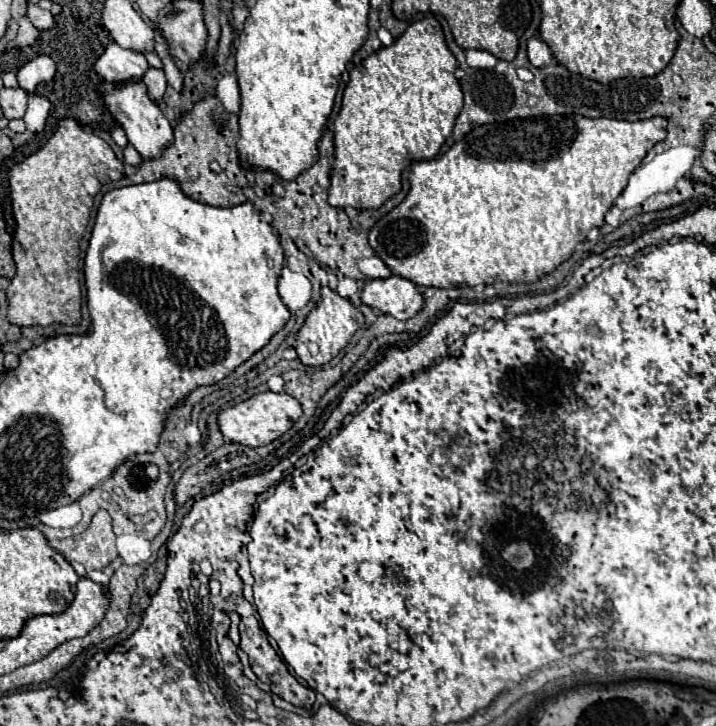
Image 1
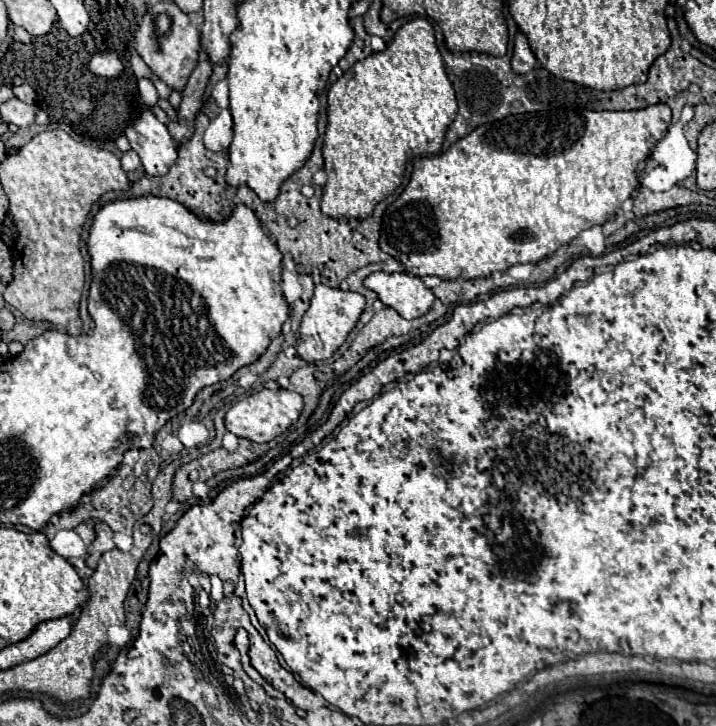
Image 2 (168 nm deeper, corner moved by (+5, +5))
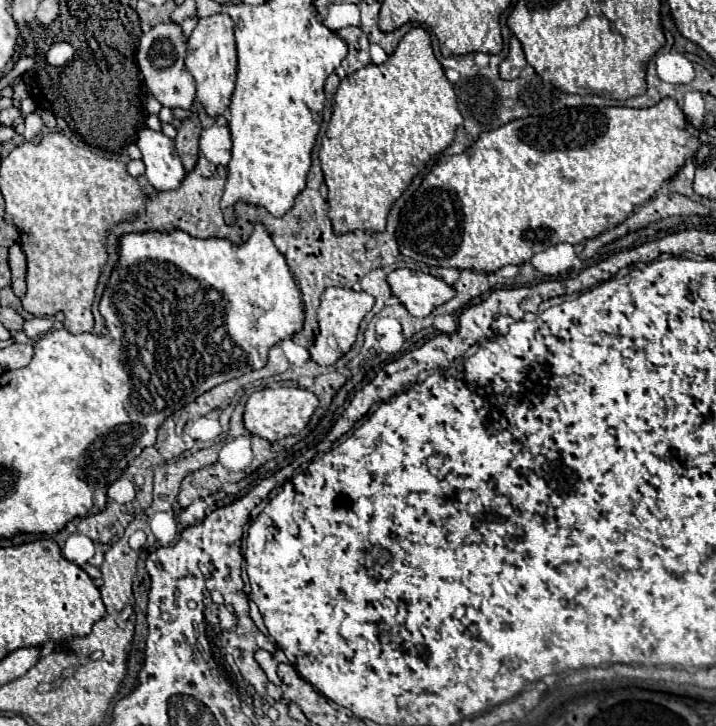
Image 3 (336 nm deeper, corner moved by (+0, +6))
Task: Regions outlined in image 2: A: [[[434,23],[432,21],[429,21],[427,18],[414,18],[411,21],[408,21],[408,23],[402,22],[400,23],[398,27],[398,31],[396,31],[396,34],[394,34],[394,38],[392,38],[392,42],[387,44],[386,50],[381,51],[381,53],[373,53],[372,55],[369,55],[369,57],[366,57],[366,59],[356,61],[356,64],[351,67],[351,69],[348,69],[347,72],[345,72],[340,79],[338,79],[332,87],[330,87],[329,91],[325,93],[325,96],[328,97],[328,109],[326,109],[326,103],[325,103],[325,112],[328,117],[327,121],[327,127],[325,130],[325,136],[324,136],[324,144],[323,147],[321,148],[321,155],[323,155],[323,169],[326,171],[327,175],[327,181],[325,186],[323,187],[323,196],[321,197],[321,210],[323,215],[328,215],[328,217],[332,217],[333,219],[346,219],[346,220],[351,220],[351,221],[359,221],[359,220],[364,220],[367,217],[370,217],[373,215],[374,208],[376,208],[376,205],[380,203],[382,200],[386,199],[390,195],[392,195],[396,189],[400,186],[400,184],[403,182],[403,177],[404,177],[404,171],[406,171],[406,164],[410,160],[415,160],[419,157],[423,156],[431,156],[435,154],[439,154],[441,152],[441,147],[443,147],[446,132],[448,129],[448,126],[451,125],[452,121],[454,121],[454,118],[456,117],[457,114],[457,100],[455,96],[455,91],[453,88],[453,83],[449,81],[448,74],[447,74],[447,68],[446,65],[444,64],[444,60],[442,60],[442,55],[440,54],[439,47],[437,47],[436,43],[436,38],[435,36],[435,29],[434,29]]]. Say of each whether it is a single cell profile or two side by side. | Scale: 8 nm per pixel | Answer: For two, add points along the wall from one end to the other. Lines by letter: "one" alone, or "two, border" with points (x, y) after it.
A: one

